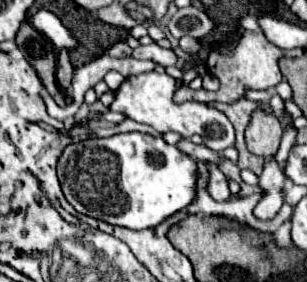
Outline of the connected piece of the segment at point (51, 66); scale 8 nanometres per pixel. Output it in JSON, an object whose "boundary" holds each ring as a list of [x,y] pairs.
{"boundary":[[[24,23],[22,29],[16,35],[16,45],[20,49],[24,49],[26,59],[34,65],[38,77],[42,77],[42,85],[48,89],[48,93],[54,97],[54,101],[64,107],[66,101],[60,93],[60,87],[56,83],[56,53],[54,53],[54,45],[50,45],[50,41],[46,41],[46,37],[42,37],[42,33],[38,33],[30,23]]]}

